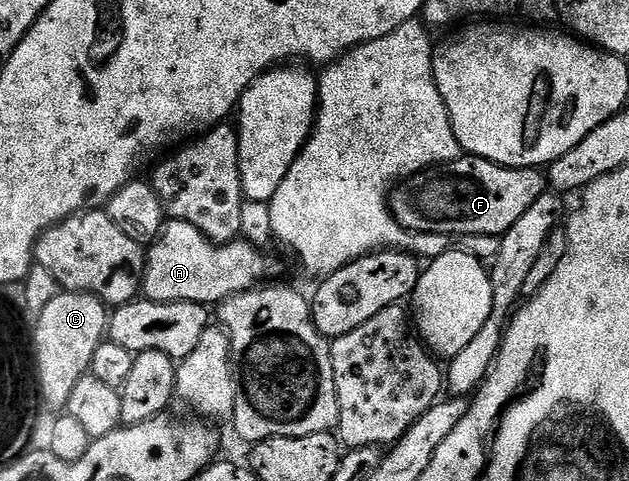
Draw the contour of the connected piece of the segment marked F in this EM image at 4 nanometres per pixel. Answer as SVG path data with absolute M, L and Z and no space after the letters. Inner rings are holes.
M459 157L456 162L448 162L419 174L413 174L390 191L388 209L405 230L415 230L418 234L492 234L501 236L509 232L516 220L535 204L547 189L548 182L543 171L528 166L501 166L483 158Z

